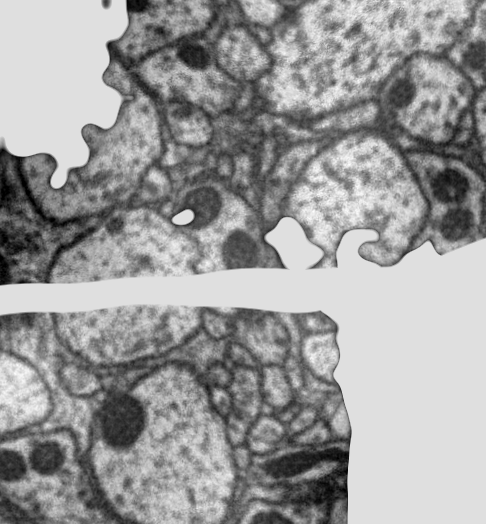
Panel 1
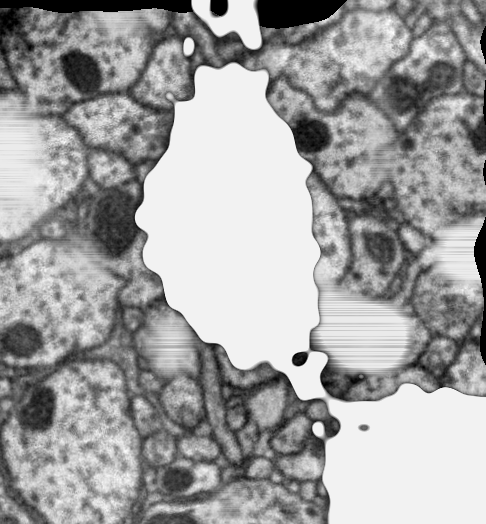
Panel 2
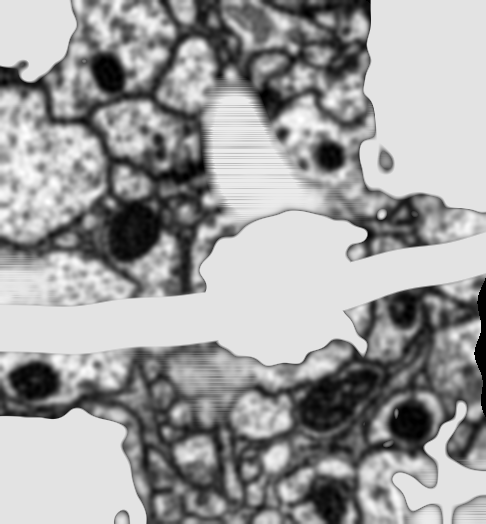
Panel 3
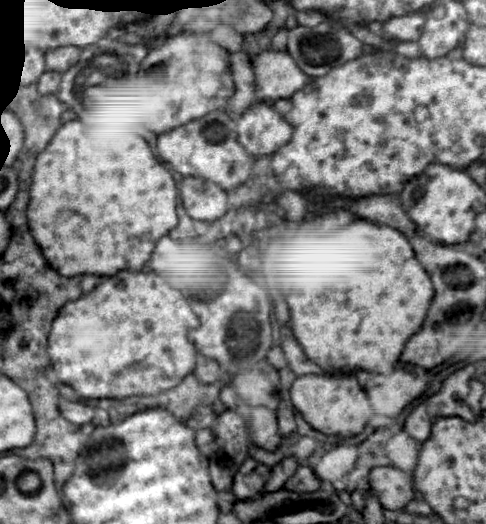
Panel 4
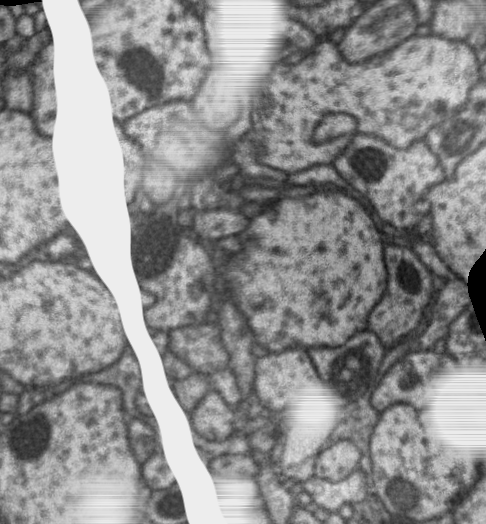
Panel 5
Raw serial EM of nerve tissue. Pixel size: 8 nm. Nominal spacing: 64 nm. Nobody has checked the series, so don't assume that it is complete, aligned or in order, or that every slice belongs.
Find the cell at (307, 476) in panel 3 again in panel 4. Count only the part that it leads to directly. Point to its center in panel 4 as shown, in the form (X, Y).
(394, 487)

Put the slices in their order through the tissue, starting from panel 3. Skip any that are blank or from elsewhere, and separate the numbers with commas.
3, 2, 5, 1, 4

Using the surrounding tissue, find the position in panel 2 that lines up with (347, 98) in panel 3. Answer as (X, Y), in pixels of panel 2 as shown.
(322, 76)

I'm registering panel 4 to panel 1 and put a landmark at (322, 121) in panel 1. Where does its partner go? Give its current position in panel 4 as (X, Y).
(337, 197)

